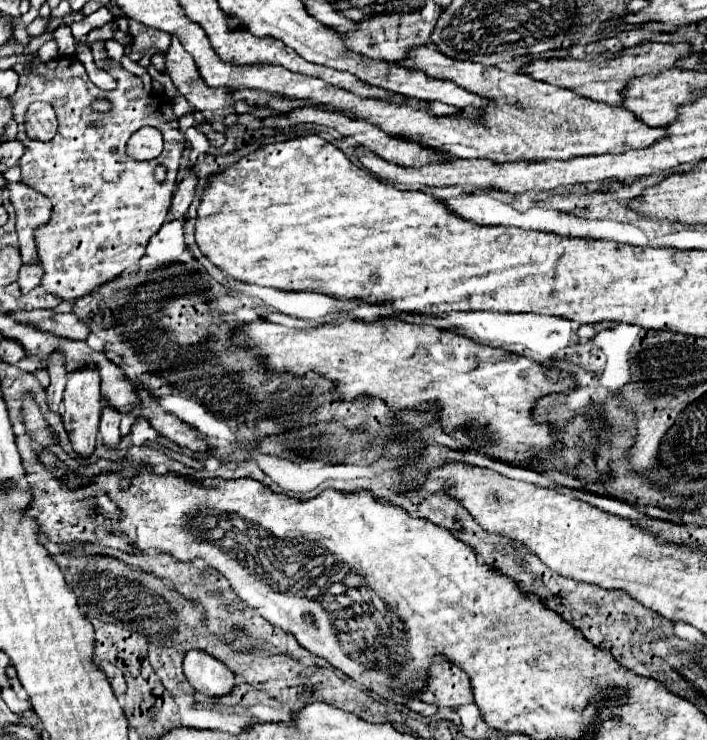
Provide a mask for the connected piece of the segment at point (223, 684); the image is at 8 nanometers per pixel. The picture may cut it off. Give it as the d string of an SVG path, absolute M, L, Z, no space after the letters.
M194 649L184 657L184 675L190 685L204 695L222 697L234 689L234 673L206 651Z

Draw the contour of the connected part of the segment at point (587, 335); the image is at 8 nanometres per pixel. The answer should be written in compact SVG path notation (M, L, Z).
M602 321L602 323L590 323L590 325L580 325L580 329L578 329L578 337L580 337L580 341L588 341L588 339L592 339L598 331L602 331L602 329L610 329L614 323L612 321Z

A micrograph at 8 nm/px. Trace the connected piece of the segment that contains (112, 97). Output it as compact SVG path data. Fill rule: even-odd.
M94 41L90 45L94 63L100 69L114 71L118 87L112 91L98 89L86 75L84 65L78 59L52 59L38 69L30 69L28 75L20 75L20 85L18 91L12 95L14 101L14 119L18 123L18 139L24 143L26 151L20 159L20 169L22 169L22 183L30 185L32 189L44 193L52 201L52 217L50 221L36 231L36 251L38 259L44 267L44 277L42 277L42 287L52 293L66 299L76 299L86 293L90 293L96 285L118 277L126 269L134 267L138 259L144 255L144 249L150 241L150 237L162 227L166 221L168 209L170 209L170 199L172 199L172 189L176 187L176 173L178 173L178 163L186 147L184 135L178 131L178 117L172 113L172 101L168 97L156 97L148 95L142 89L140 77L134 73L128 73L122 69L120 63L108 63L106 61L106 49L104 41ZM92 99L108 99L112 103L110 113L96 113L90 109ZM32 101L52 101L52 107L58 117L58 131L54 139L50 141L34 141L26 135L26 125L24 125L24 113ZM150 125L162 131L164 135L164 151L160 157L152 161L136 161L126 155L126 141L134 131L140 127ZM156 165L164 165L168 171L166 181L158 183L152 175Z

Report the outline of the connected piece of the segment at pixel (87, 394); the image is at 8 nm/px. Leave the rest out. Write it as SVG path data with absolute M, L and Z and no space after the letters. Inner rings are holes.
M82 367L82 371L68 373L68 383L66 383L64 401L62 401L62 421L64 421L64 427L70 435L72 449L82 457L88 457L94 451L98 421L100 421L100 409L102 409L102 391L100 391L98 371L94 371L94 367L92 369Z

